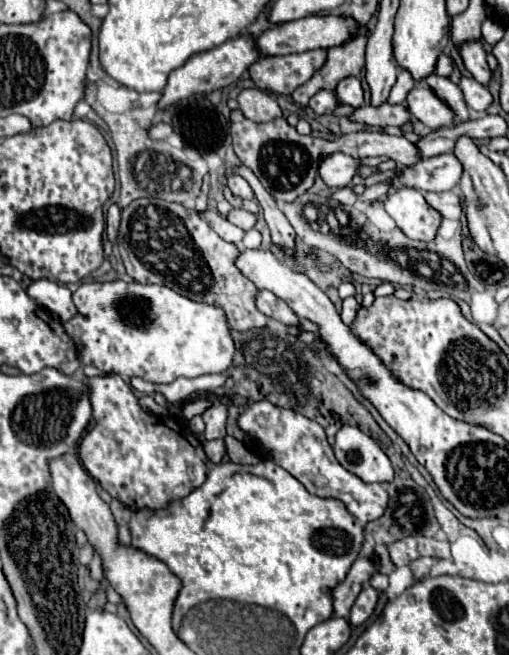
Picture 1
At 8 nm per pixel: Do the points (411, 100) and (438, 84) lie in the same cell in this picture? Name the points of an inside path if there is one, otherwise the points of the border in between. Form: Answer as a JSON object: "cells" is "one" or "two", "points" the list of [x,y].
{"cells":"two","points":[[424,84],[434,92],[434,95],[440,101],[444,102],[446,107],[452,110],[453,126]]}

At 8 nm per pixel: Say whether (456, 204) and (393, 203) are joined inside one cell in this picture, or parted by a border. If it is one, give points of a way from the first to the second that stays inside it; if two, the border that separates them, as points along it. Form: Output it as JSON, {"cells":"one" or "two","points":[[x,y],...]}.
{"cells":"two","points":[[423,192],[426,201],[428,201],[428,203],[434,209],[436,209],[436,211],[439,211],[442,214],[443,220],[445,222]]}

